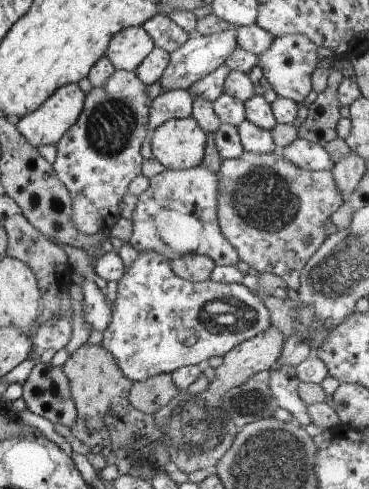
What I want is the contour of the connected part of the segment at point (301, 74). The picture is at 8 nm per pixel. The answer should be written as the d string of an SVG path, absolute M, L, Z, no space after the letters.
M286 34L274 37L271 46L258 56L258 64L279 97L292 99L296 103L304 102L311 92L311 75L319 58L317 57L318 46L304 34Z

